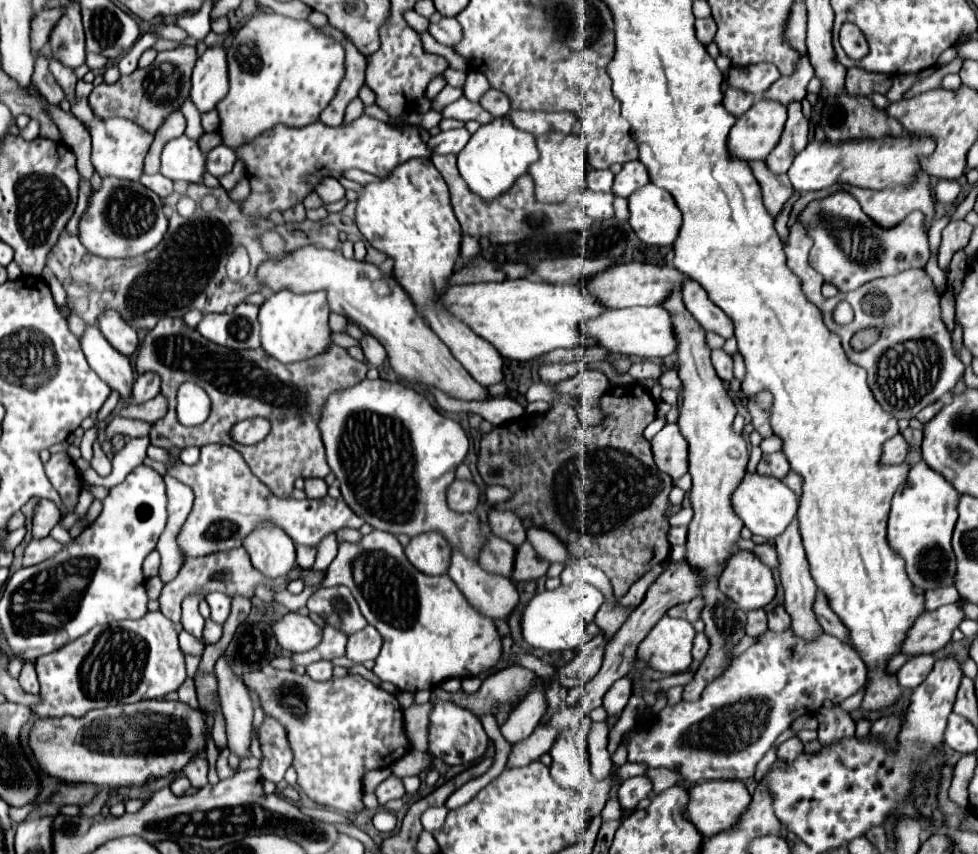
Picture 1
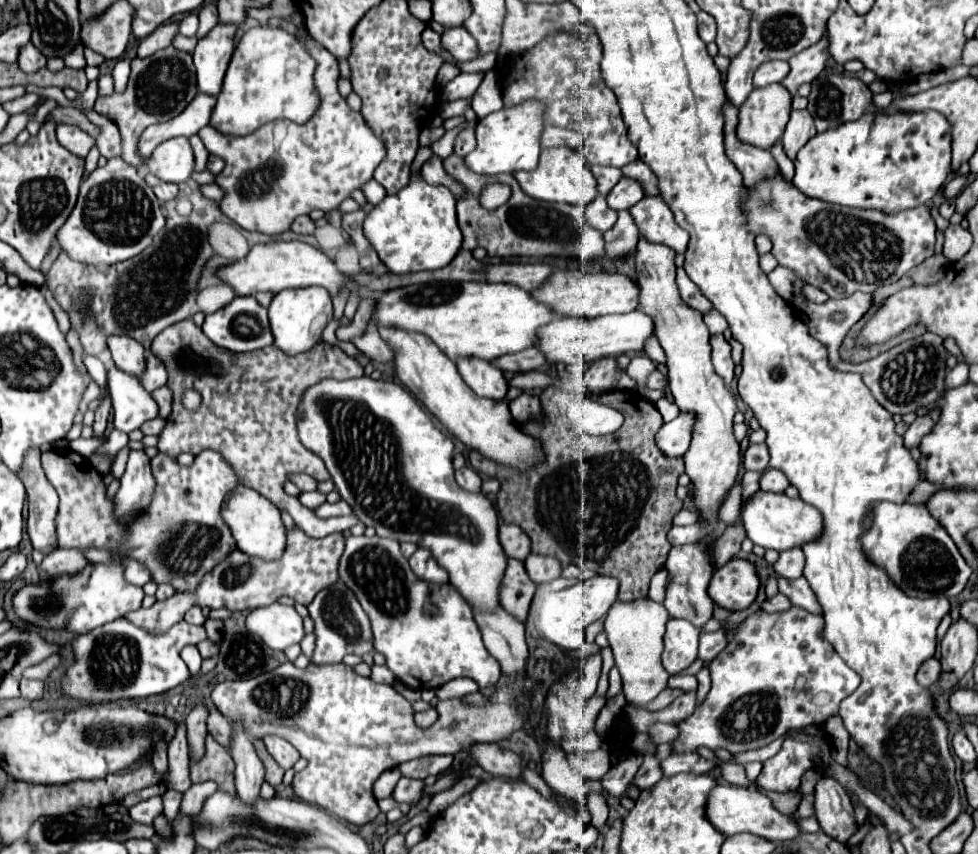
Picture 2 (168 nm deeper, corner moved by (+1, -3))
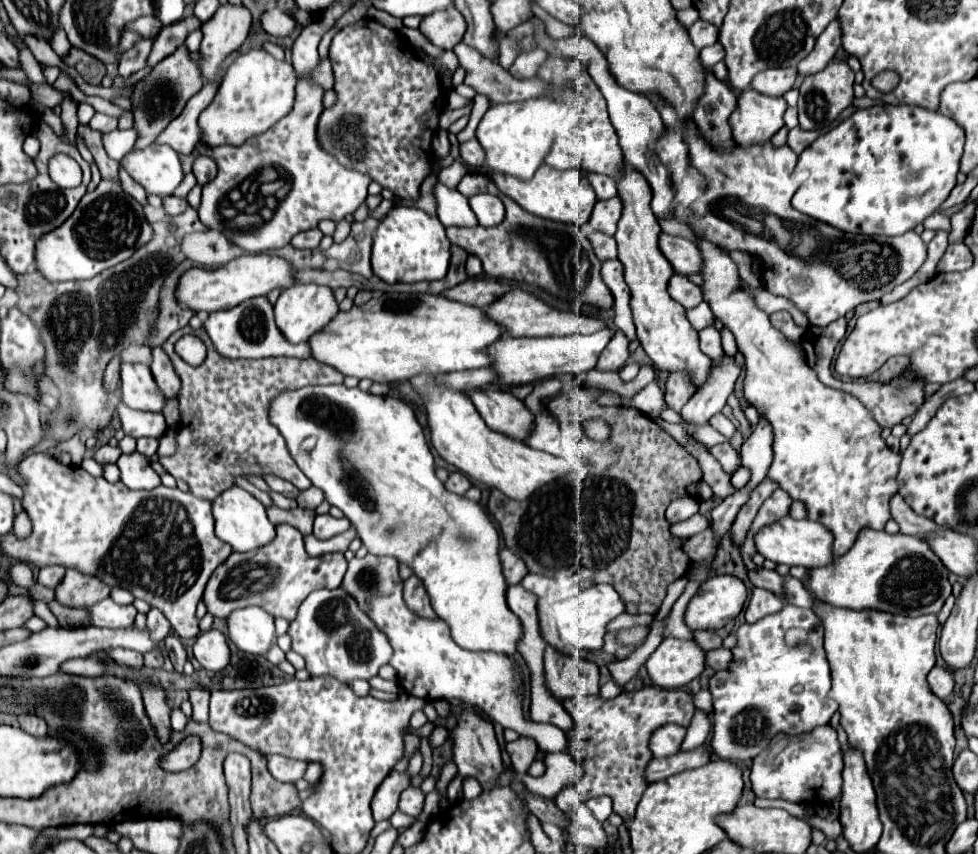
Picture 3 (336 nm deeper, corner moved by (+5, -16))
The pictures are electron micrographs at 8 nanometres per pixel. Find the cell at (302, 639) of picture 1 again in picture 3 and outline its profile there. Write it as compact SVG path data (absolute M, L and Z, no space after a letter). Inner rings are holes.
M242 608L228 616L230 640L248 654L266 654L276 644L274 618L262 608Z

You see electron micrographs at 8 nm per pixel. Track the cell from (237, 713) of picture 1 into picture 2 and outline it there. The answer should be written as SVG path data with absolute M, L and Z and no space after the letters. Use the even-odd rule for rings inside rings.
M240 725L234 727L234 739L230 747L230 755L236 763L236 791L244 803L254 803L260 795L260 787L264 783L264 765L258 759L250 737L244 733Z

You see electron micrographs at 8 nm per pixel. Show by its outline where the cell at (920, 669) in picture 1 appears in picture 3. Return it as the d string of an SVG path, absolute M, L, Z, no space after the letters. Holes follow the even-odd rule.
M934 666L928 674L928 684L930 684L930 690L934 692L934 696L946 698L954 686L954 672L950 668Z

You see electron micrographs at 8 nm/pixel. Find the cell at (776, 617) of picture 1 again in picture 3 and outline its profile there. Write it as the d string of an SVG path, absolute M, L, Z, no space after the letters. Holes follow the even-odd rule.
M754 588L752 598L750 598L750 602L744 610L746 612L746 622L754 624L754 622L762 620L764 616L780 612L782 606L784 606L784 602L776 594L768 592L768 590L762 590L762 588Z

